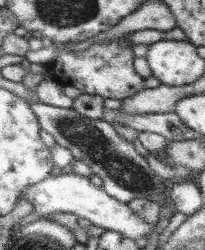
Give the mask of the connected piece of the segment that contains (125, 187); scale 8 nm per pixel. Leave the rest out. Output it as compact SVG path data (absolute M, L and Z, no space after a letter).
M39 101L28 103L38 116L39 123L43 124L44 131L50 133L58 145L69 149L73 157L86 163L92 173L102 179L101 187L110 197L125 204L136 198L148 198L158 202L160 207L166 203L174 214L178 212L171 200L170 185L166 185L165 180L156 175L144 156L136 152L134 144L120 136L113 124L104 119L84 117L72 107L56 107Z

